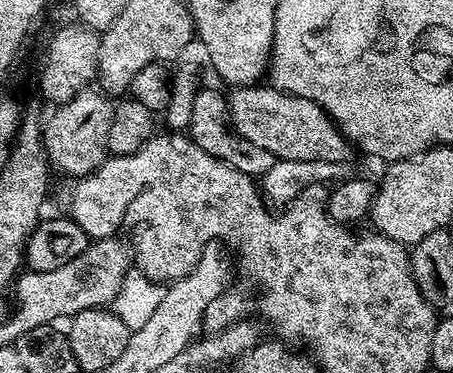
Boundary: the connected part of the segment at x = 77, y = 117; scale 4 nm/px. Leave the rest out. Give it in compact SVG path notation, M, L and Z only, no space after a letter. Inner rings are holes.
M100 89L78 92L71 101L60 104L53 116L44 120L44 141L50 168L61 175L89 175L110 158L107 129L111 129L114 104Z

